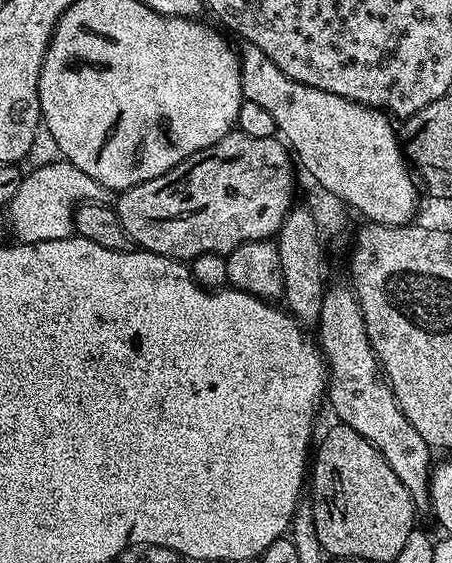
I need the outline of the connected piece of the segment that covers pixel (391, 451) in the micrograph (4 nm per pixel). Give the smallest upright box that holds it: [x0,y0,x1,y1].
[316,285,432,507]

